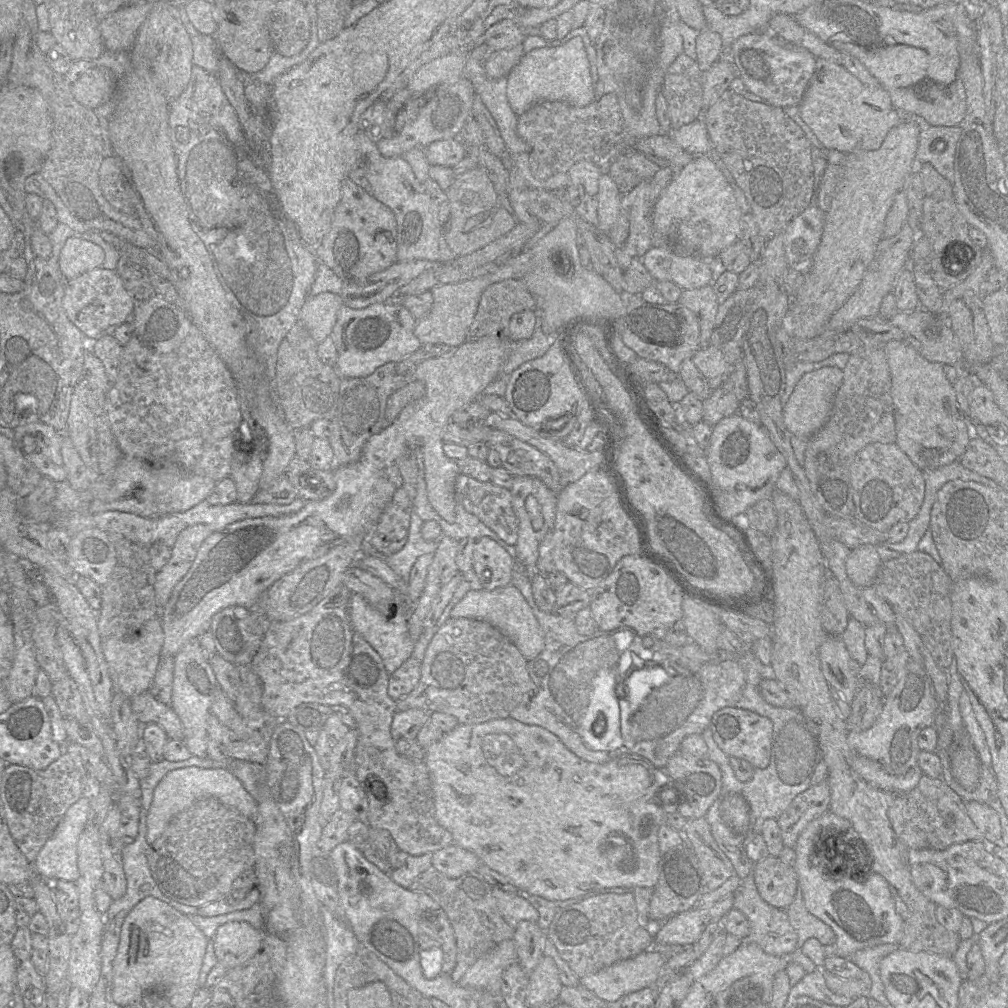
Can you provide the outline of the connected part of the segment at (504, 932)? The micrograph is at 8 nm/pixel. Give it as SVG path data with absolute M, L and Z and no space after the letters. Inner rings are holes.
M434 867L422 872L410 886L410 891L426 893L436 901L453 928L457 956L451 977L456 983L481 956L500 942L513 940L515 929L501 915L493 889L494 886L478 871L471 871L460 878L451 879Z

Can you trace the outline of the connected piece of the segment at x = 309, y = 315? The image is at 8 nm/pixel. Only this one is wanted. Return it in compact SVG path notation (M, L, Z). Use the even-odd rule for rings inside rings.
M323 292L308 296L301 307L299 322L320 344L331 335L342 305L340 295L336 293Z

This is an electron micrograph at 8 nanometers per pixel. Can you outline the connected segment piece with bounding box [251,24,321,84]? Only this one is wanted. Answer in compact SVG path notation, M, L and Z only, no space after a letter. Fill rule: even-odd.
M312 24L310 40L300 53L287 57L274 50L266 66L259 72L251 75L258 82L272 84L277 77L305 61L320 43L317 36L316 24Z

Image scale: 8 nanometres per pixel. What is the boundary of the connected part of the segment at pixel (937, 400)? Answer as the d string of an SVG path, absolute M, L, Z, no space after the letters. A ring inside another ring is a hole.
M890 341L883 349L891 376L897 446L921 471L958 461L971 440L969 420L957 406L953 385L947 380L943 365L929 362L905 341Z

